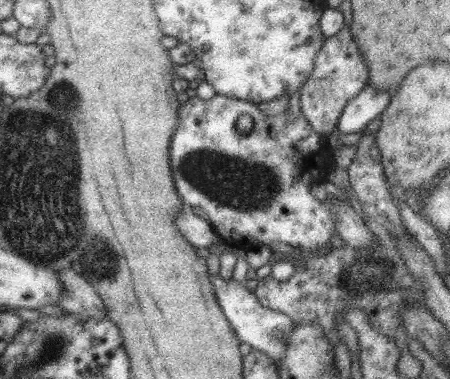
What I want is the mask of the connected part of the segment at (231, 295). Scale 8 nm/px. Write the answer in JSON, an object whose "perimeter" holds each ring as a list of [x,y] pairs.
{"perimeter":[[[209,274],[209,281],[213,283],[213,295],[219,303],[219,309],[223,311],[223,315],[229,321],[229,325],[231,325],[233,333],[237,335],[239,343],[245,343],[252,350],[263,352],[274,363],[278,363],[285,349],[283,339],[286,338],[289,332],[292,332],[292,328],[295,327],[296,323],[286,314],[278,310],[265,308],[259,304],[259,301],[255,299],[255,295],[247,290],[244,282],[237,283],[232,278],[222,279],[217,274]]]}

